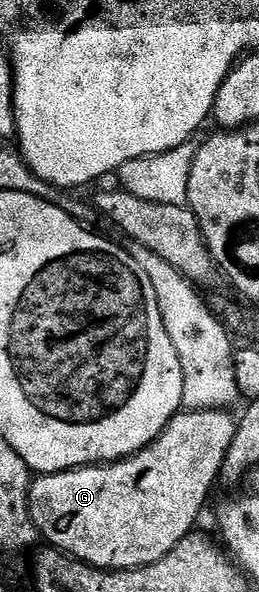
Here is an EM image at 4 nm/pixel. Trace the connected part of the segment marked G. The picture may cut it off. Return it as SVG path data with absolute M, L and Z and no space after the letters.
M182 410L154 443L124 460L35 477L28 492L28 509L37 533L57 551L93 568L124 571L160 561L195 529L212 484L223 473L224 459L236 433L237 421L234 416L232 420L232 414L228 410Z

